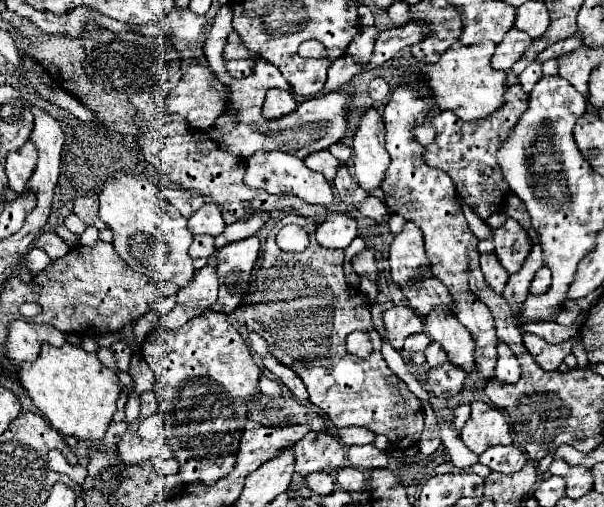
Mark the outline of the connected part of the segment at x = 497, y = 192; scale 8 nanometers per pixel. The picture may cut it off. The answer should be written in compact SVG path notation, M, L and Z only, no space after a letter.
M511 85L509 89L505 89L505 105L501 105L497 113L491 113L481 121L461 121L455 113L449 111L443 111L433 119L433 129L437 137L431 145L425 147L423 159L429 167L441 169L453 179L459 201L469 205L483 221L487 221L489 215L499 211L505 203L509 185L501 175L495 155L499 145L505 141L505 137L511 133L511 129L517 125L519 117L527 109L527 103L529 97L521 91L521 87Z

